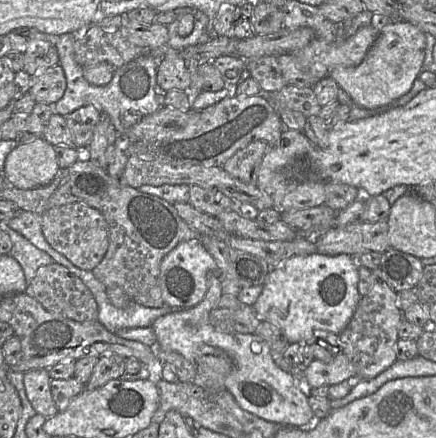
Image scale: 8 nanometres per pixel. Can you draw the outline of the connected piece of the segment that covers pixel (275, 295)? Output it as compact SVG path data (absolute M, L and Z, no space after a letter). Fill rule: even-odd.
M345 253L293 256L271 270L260 296L251 306L261 321L278 326L290 344L315 341L314 331L318 329L339 335L351 320L361 298L358 268L355 258Z

